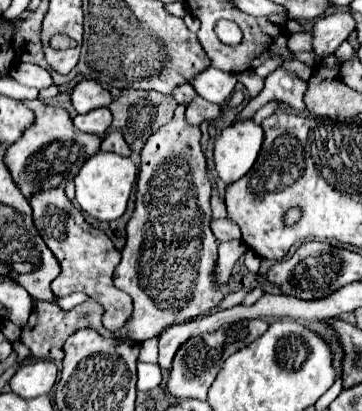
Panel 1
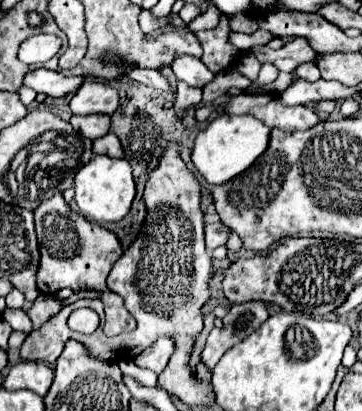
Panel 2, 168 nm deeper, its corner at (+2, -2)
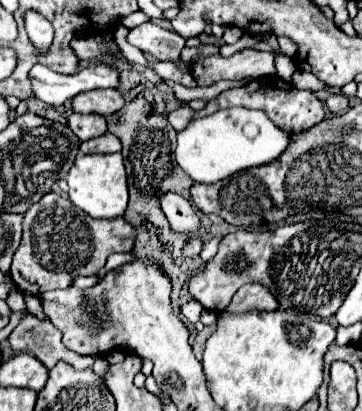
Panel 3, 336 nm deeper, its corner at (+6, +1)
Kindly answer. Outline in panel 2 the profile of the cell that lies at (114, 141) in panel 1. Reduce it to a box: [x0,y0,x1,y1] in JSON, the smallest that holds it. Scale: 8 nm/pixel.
[92,132,124,158]

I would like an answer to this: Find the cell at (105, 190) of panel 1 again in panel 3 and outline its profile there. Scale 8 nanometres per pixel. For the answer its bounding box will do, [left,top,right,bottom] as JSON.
[66,155,128,219]

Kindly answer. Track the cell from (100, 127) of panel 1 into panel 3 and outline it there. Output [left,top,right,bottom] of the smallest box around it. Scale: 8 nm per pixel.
[68,113,106,141]

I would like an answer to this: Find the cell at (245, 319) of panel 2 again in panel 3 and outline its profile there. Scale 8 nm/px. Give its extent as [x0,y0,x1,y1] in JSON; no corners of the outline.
[222,283,278,313]

